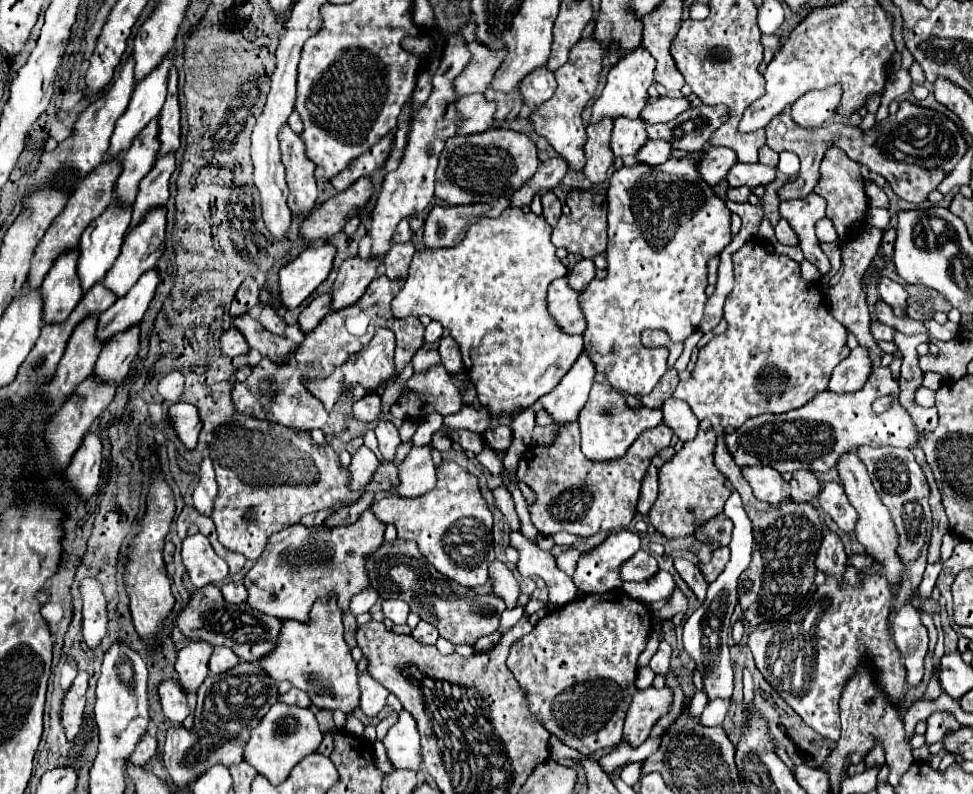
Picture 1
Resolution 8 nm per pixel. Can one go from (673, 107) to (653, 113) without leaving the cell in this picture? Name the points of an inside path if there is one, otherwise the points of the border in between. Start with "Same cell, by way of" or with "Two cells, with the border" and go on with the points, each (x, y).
Same cell, by way of (664, 113)

